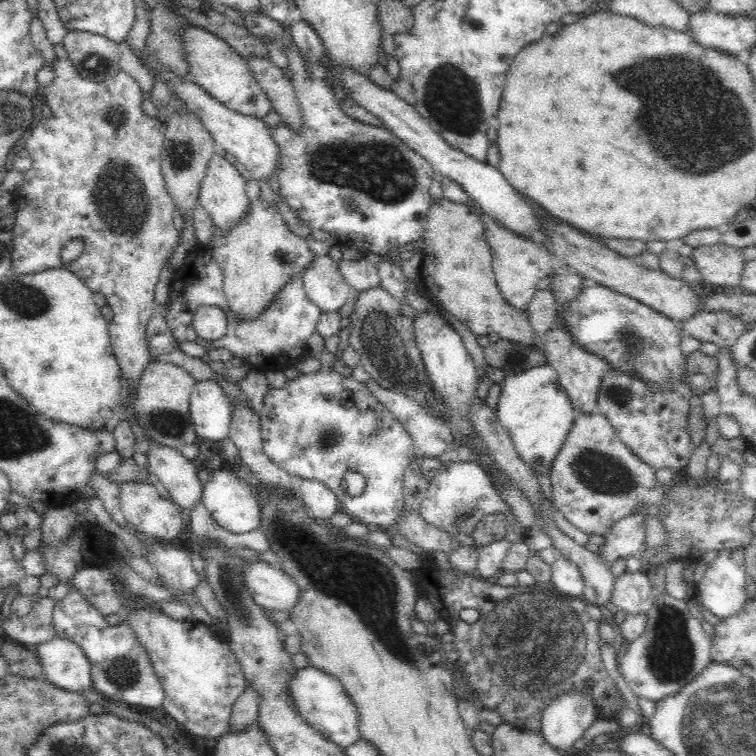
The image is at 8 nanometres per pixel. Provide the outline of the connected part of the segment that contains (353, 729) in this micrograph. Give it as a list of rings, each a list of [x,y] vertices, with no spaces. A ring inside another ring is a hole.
[[[311,665],[308,668],[299,669],[296,676],[290,680],[290,697],[300,717],[338,747],[345,750],[362,739],[358,709],[348,697],[344,686],[330,674]]]

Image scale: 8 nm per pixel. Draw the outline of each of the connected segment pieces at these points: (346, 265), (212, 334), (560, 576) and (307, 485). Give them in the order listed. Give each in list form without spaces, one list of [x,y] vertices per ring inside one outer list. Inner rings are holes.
[[[348,253],[337,263],[337,266],[344,280],[355,292],[362,292],[380,285],[377,266],[368,260],[362,260],[359,256],[354,258]]]
[[[199,306],[193,314],[193,329],[199,338],[218,340],[227,332],[227,317],[218,306]]]
[[[560,557],[551,564],[551,573],[551,583],[561,593],[582,598],[585,582],[577,564],[566,557]]]
[[[297,479],[298,494],[302,497],[304,505],[310,507],[318,520],[327,521],[332,514],[340,510],[336,495],[322,482],[316,479]]]

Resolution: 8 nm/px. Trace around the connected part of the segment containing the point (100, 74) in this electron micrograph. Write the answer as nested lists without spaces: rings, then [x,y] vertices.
[[[68,31],[63,39],[63,45],[68,52],[71,64],[77,68],[82,78],[92,81],[102,81],[116,76],[121,71],[118,61],[121,57],[119,53],[119,43],[88,31]]]

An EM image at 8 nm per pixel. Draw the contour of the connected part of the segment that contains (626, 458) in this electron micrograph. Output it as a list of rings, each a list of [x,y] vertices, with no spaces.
[[[600,412],[576,414],[570,432],[554,459],[552,469],[548,472],[552,500],[564,518],[588,536],[604,536],[619,520],[637,512],[642,506],[662,506],[669,501],[668,485],[656,482],[656,469],[640,461],[618,438],[609,420]]]

